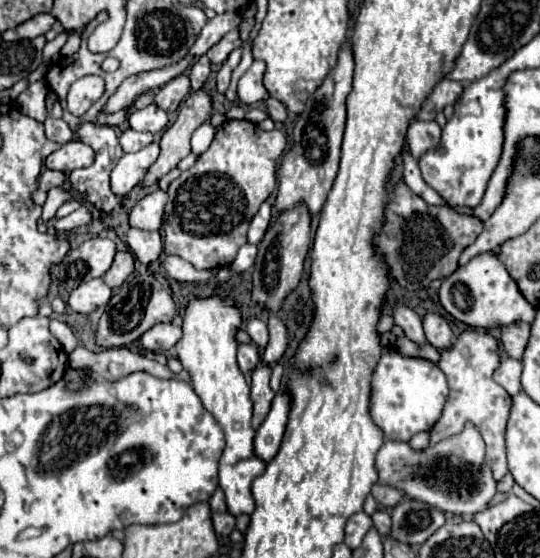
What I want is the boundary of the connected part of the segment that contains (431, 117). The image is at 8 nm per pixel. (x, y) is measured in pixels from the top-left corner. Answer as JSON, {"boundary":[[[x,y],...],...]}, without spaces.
{"boundary":[[[443,79],[441,83],[435,85],[433,93],[423,103],[423,109],[421,109],[419,117],[423,121],[435,121],[437,113],[441,113],[447,105],[453,105],[461,95],[463,95],[463,83],[451,81],[451,79]]]}

